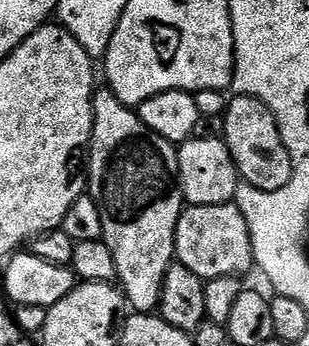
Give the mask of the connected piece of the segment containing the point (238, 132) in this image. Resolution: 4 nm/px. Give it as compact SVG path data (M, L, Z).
M234 96L229 101L224 115L224 139L238 168L239 177L249 187L265 192L280 190L280 186L288 186L292 178L292 158L284 146L284 138L280 138L280 130L276 126L272 110L268 110L264 102L251 96Z

